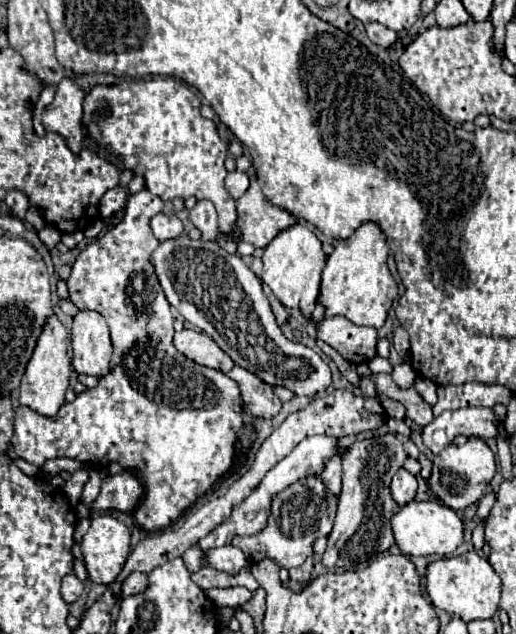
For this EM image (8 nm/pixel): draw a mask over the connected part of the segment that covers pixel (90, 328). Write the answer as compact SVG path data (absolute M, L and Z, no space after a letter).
M85 310L73 318L71 346L73 346L73 368L77 370L77 374L101 378L109 372L113 344L109 338L107 322L101 314Z

